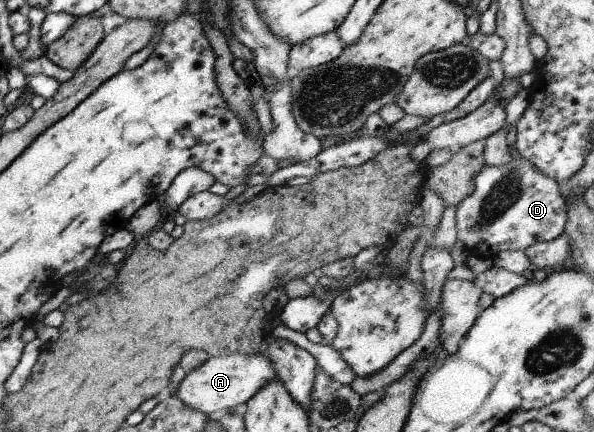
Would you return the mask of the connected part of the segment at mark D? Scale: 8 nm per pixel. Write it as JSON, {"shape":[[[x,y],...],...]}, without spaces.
{"shape":[[[519,155],[517,159],[511,159],[509,163],[503,166],[487,166],[479,171],[479,174],[474,178],[475,190],[469,195],[459,206],[456,207],[456,240],[461,241],[465,245],[468,253],[473,253],[477,257],[495,259],[499,253],[503,251],[518,251],[527,250],[531,245],[538,242],[549,242],[559,237],[564,233],[564,228],[568,221],[568,212],[566,202],[560,193],[560,183],[555,182],[553,179],[547,178],[543,173],[540,173],[530,162],[527,162]]]}

